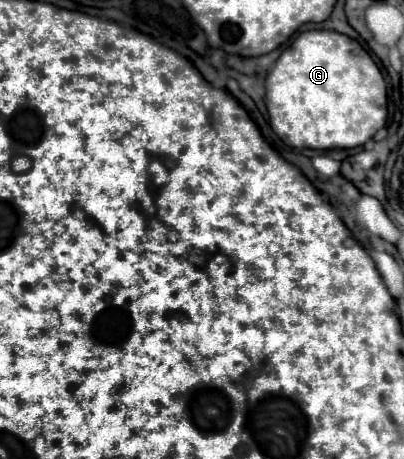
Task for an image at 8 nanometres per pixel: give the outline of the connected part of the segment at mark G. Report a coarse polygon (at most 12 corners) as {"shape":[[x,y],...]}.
{"shape":[[301,33],[267,77],[297,149],[365,145],[385,79],[351,37]]}

